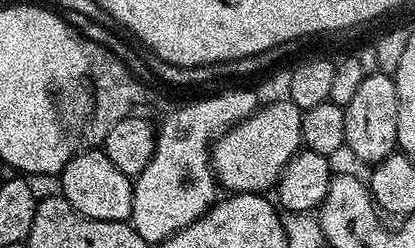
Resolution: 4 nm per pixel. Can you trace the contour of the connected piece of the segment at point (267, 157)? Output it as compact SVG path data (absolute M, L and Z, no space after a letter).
M288 99L262 104L249 117L218 137L211 146L211 164L218 186L230 194L268 194L281 180L281 173L303 148L303 110Z

